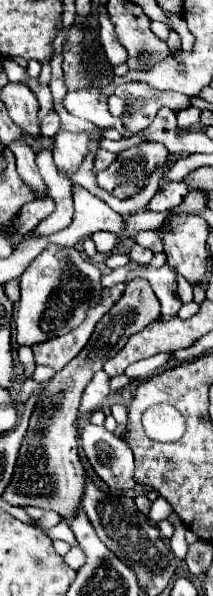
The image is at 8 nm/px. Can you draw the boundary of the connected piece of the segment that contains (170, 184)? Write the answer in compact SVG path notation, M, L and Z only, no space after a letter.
M167 181L149 201L149 209L151 211L167 211L167 209L175 209L177 205L183 203L185 195L189 193L187 185L183 181Z

